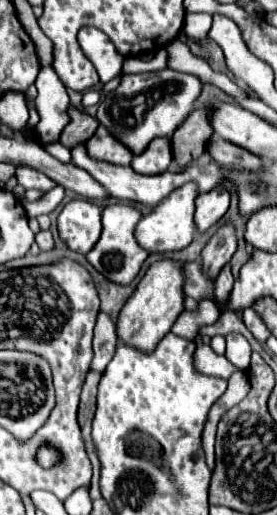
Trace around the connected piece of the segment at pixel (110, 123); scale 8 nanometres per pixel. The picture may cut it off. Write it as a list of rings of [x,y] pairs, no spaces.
[[[163,69],[157,73],[123,75],[121,85],[107,93],[97,109],[97,121],[111,131],[117,141],[123,141],[131,153],[139,155],[155,137],[171,137],[173,131],[193,109],[195,99],[201,93],[201,81],[187,73]]]

